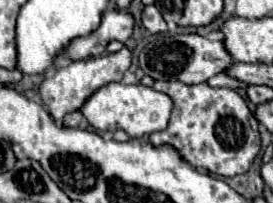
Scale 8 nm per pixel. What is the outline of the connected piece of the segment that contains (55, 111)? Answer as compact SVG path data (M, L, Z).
M122 47L118 53L112 53L112 55L108 53L108 55L84 59L84 61L74 61L66 67L58 69L52 77L46 77L40 85L40 97L42 97L42 103L48 107L48 113L52 115L52 119L60 121L64 115L78 111L84 105L84 101L92 93L96 93L96 89L100 89L108 83L122 81L122 75L130 67L130 59L132 59L132 53L126 47Z

